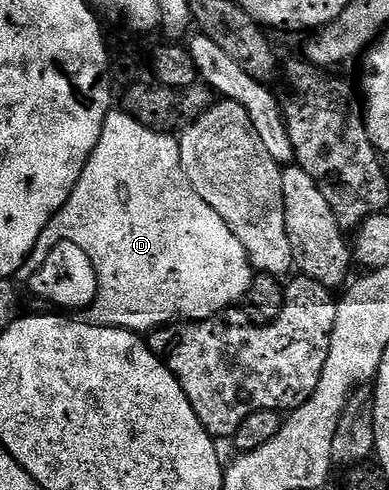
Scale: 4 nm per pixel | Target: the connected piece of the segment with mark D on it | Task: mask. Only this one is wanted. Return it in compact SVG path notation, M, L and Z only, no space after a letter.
M113 109L108 112L106 121L102 125L102 137L98 137L98 145L94 145L94 153L90 153L90 161L86 161L86 169L82 169L82 177L78 177L78 185L74 185L74 193L70 193L66 205L62 205L62 209L58 209L56 216L49 221L46 229L38 237L30 257L26 257L26 261L20 267L20 275L30 281L36 276L38 269L42 269L46 257L50 257L52 250L60 243L78 245L78 249L82 249L82 253L86 253L86 257L90 257L96 270L98 293L90 308L91 322L98 323L101 327L121 327L137 333L151 333L158 327L167 327L181 321L217 318L221 313L227 312L224 311L227 307L232 307L235 303L237 306L243 300L249 285L252 284L254 274L253 265L248 260L248 251L242 245L242 241L238 241L238 237L234 237L230 225L226 225L226 221L222 221L222 217L218 217L218 213L214 213L214 209L210 209L210 205L206 205L206 201L202 201L202 197L198 197L194 185L190 185L190 181L182 169L179 138L175 134L155 131L142 125L133 115L129 115L123 109Z

